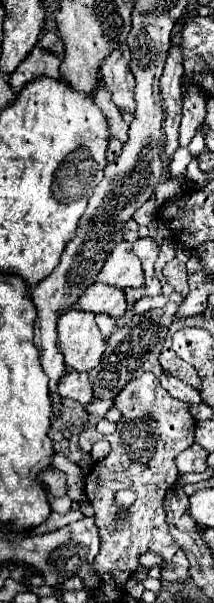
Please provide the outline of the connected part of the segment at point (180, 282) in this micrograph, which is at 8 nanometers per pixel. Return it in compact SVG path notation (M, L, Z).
M174 258L170 260L166 266L164 266L164 278L168 280L168 284L182 296L188 294L188 288L186 288L186 268L184 268L184 262L180 258Z

